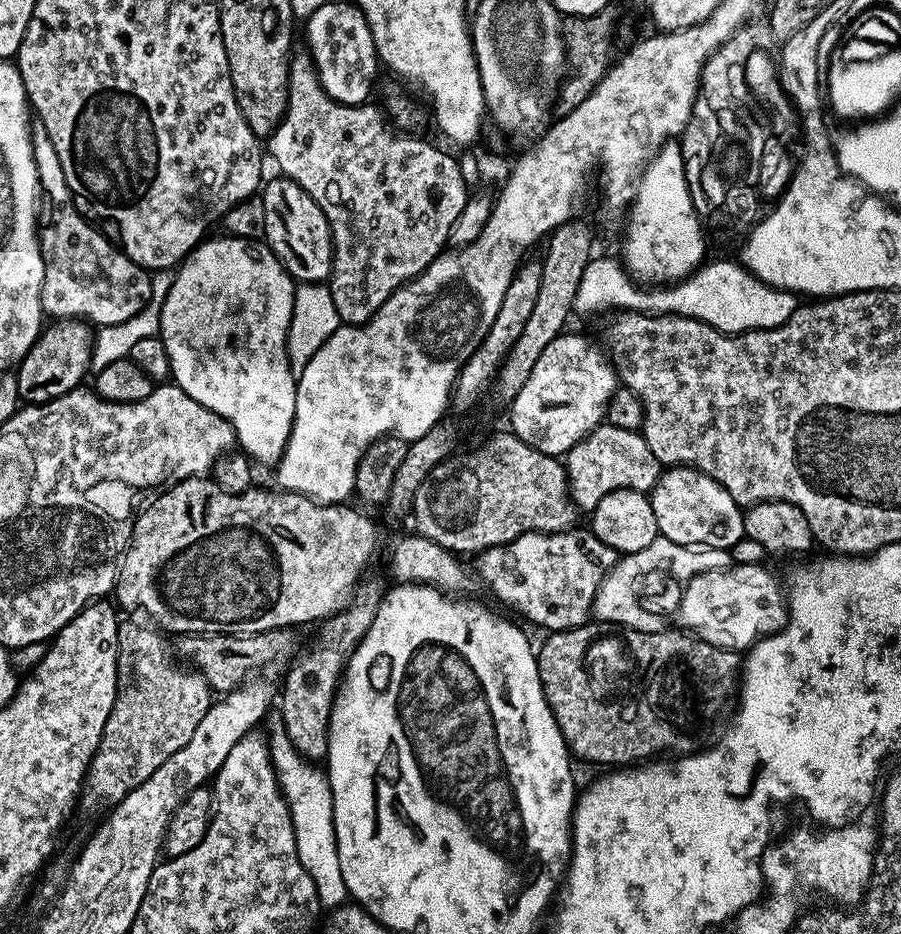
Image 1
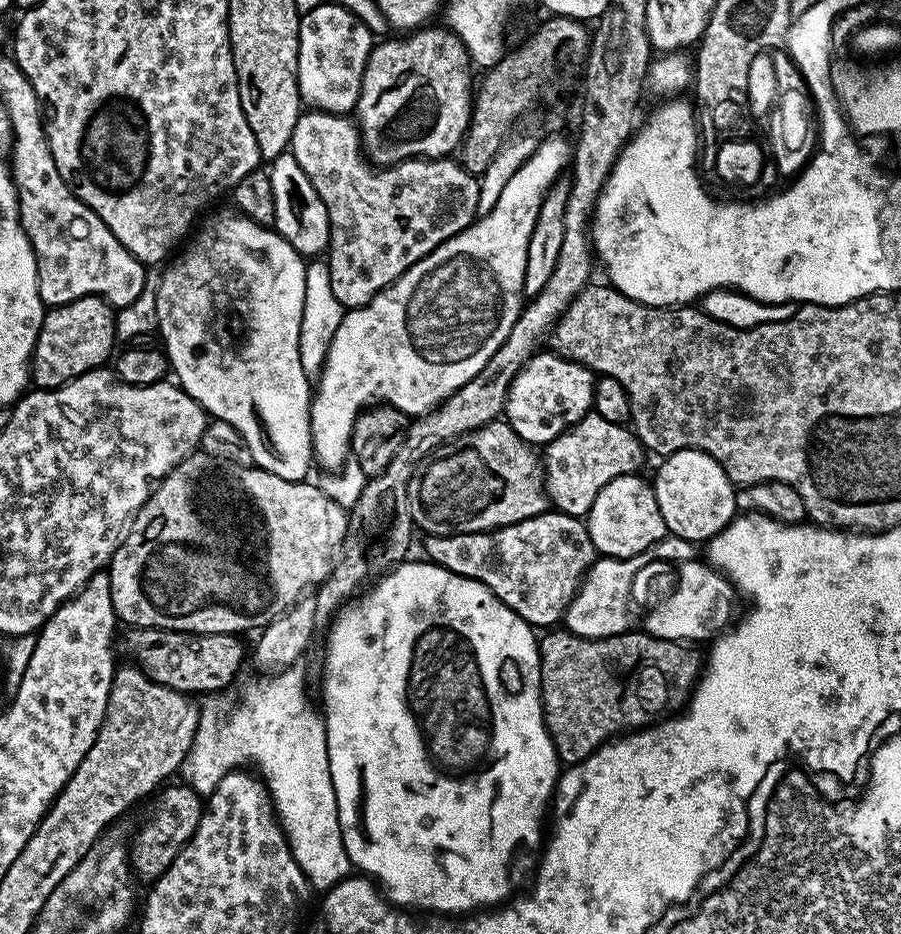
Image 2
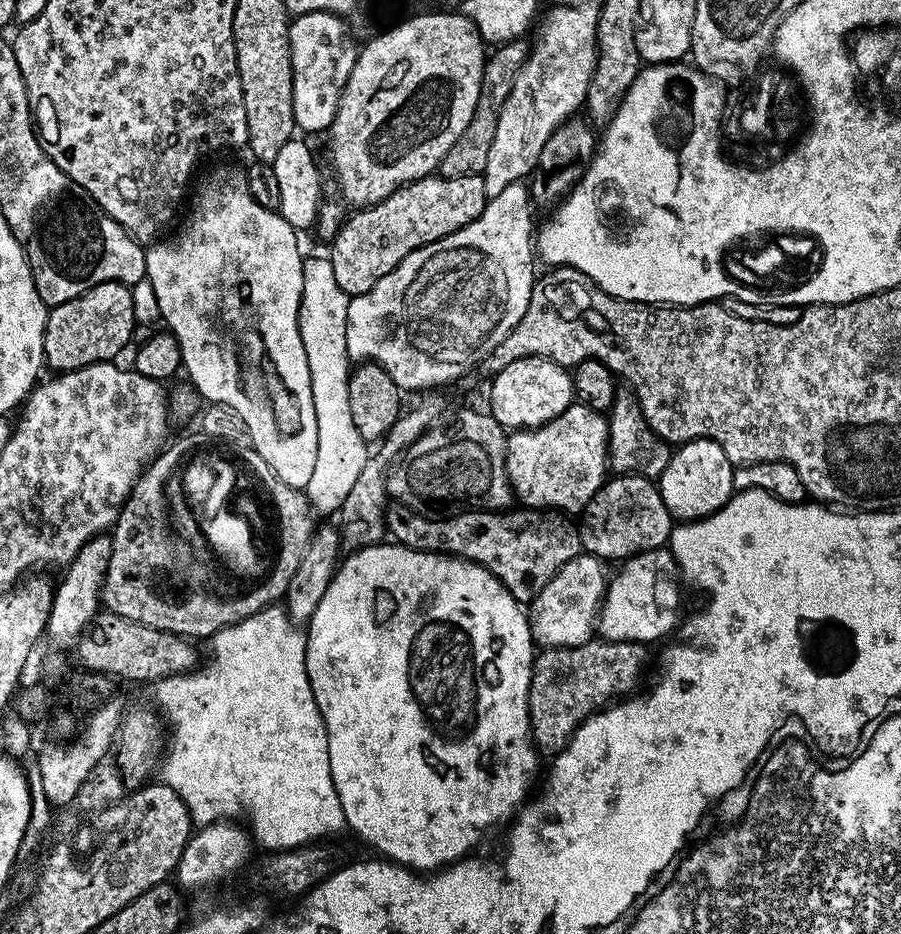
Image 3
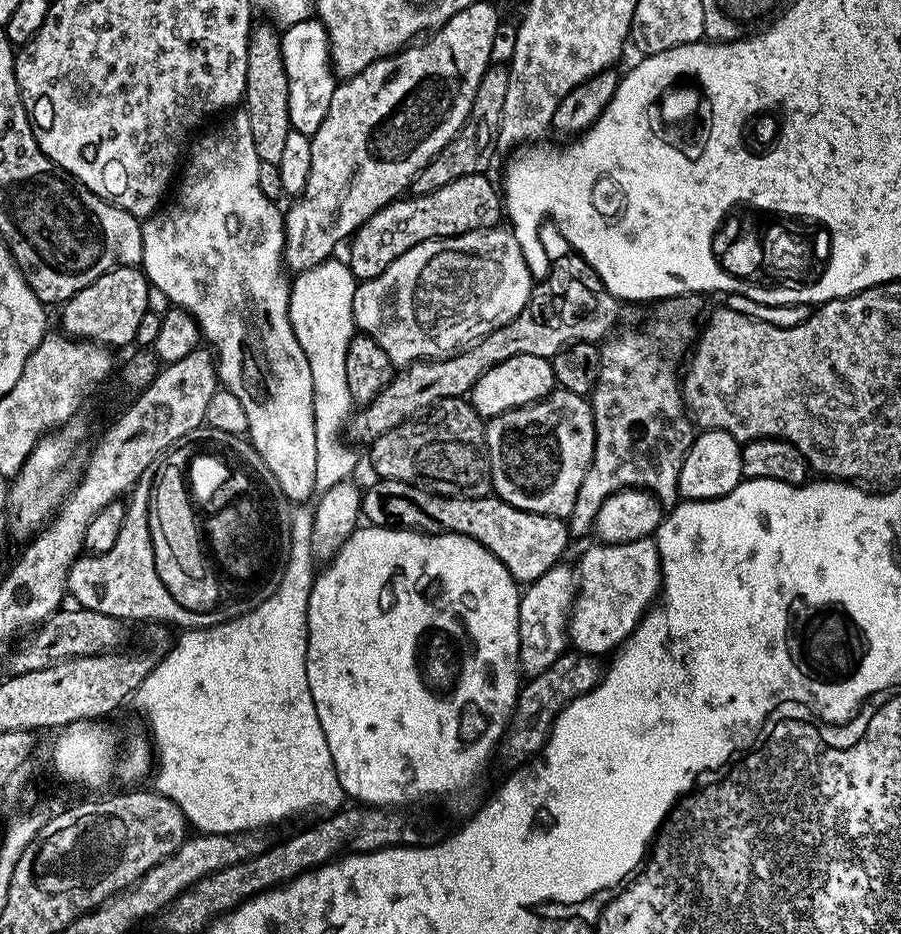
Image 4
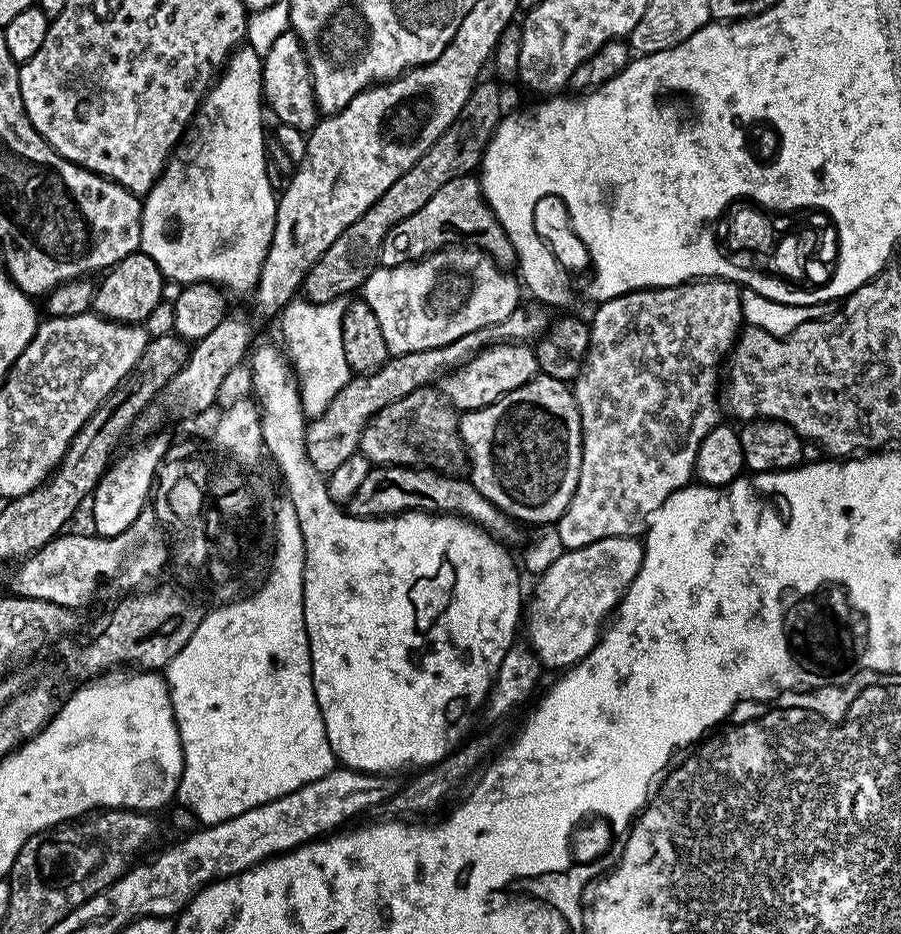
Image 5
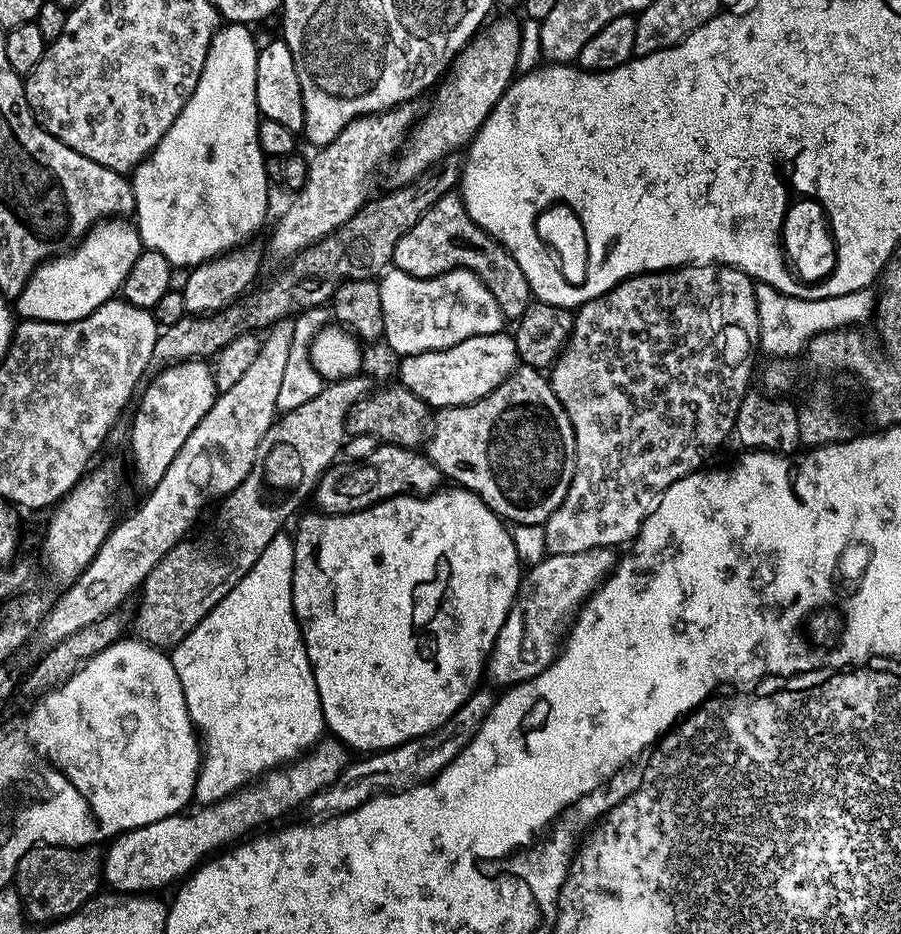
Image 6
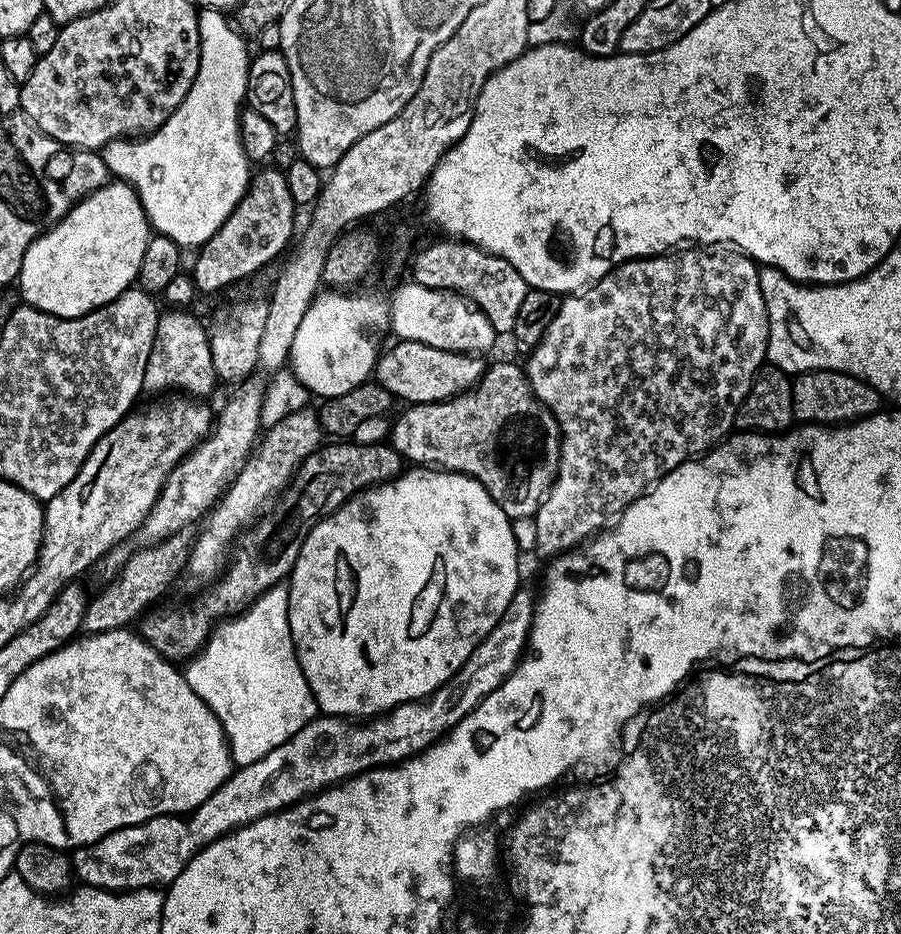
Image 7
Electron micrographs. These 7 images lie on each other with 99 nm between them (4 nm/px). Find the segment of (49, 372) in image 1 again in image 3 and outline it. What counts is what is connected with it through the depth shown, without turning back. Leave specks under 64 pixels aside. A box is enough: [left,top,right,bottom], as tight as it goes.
[44,282,136,374]

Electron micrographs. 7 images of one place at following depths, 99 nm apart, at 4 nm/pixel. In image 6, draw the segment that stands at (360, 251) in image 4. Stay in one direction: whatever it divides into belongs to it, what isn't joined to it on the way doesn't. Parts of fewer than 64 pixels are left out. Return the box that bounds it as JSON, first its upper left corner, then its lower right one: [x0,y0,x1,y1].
[391,191,533,322]

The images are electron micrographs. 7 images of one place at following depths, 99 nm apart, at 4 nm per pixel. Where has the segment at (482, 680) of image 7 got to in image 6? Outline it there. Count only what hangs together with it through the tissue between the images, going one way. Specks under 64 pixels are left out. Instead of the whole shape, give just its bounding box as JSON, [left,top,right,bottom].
[103,548,618,894]

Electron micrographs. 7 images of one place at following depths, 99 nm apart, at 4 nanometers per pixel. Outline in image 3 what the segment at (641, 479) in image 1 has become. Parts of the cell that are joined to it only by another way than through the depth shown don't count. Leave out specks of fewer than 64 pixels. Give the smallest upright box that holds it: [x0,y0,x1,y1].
[504,402,610,514]

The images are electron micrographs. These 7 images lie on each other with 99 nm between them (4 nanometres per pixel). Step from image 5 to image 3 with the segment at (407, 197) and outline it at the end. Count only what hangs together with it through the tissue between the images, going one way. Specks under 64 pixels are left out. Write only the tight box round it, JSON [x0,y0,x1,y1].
[438,38,529,178]

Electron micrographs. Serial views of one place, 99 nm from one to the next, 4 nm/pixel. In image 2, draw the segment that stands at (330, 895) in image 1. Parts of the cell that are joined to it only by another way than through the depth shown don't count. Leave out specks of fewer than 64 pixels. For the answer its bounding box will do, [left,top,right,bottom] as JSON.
[182,666,353,894]

